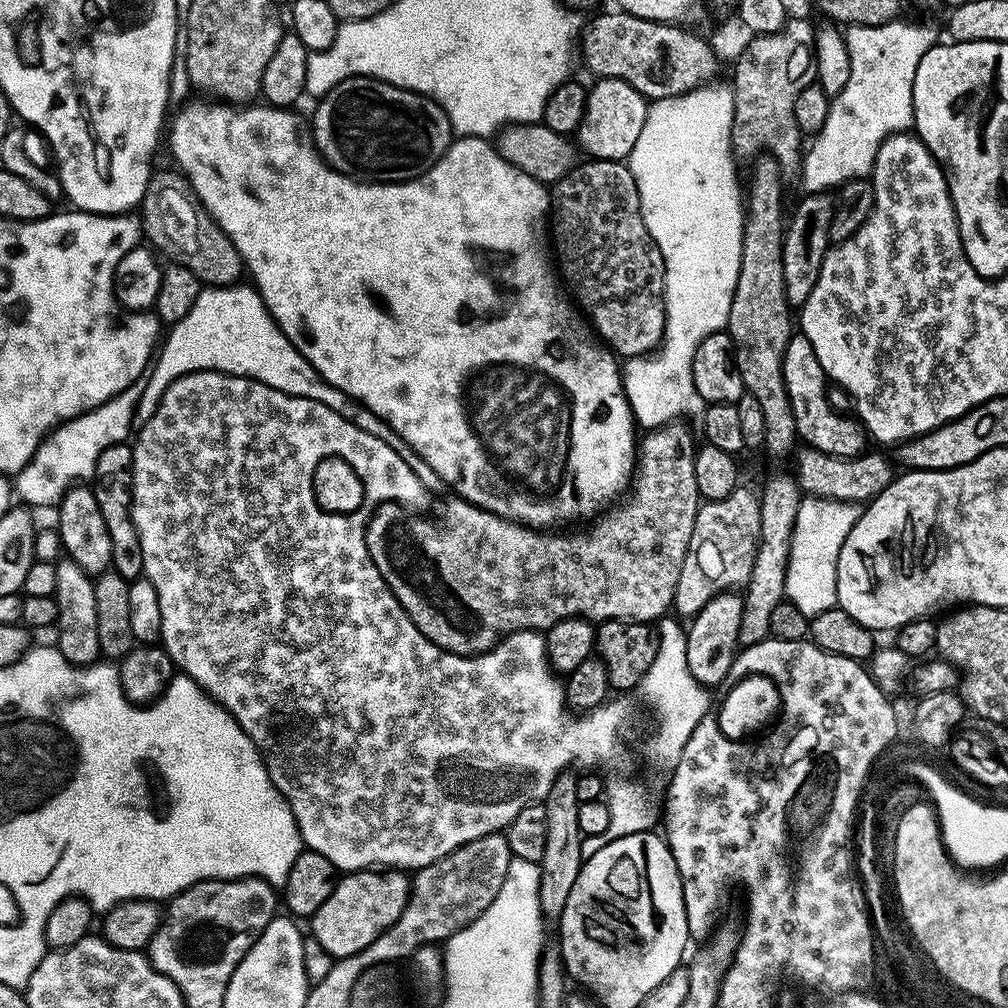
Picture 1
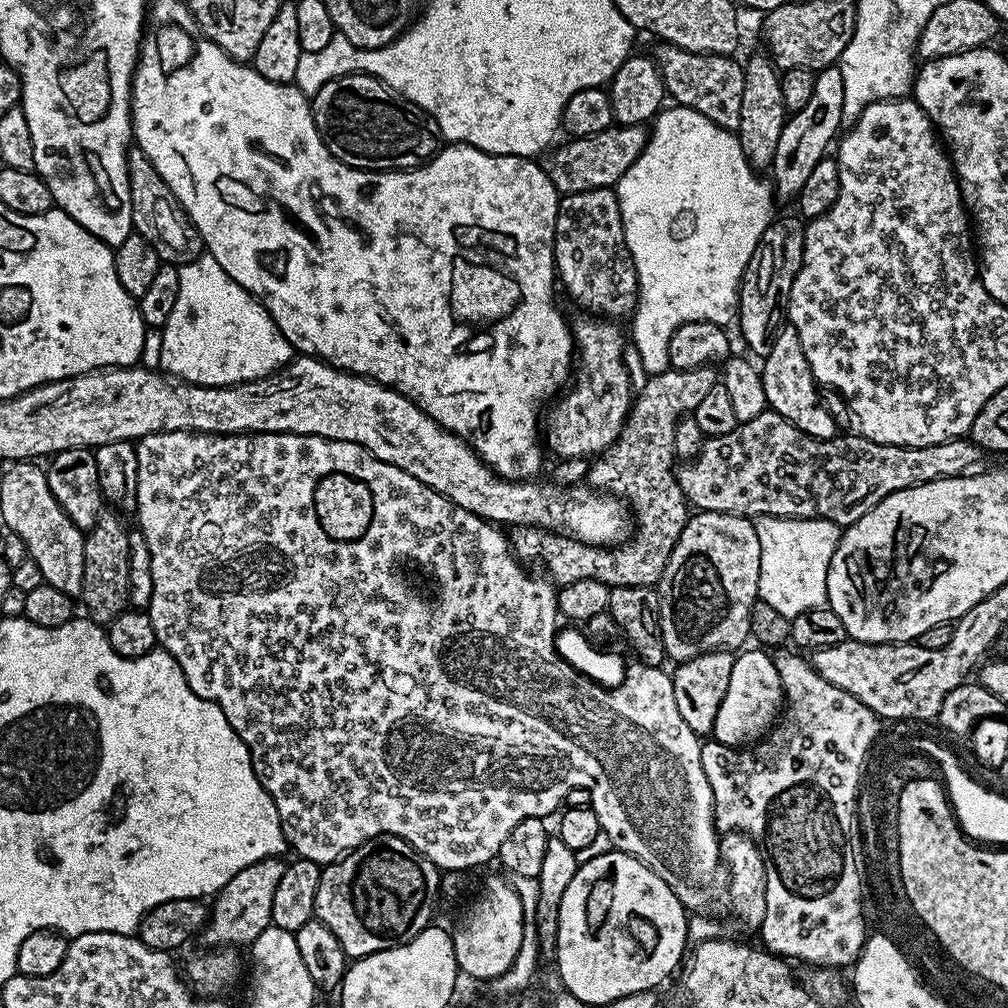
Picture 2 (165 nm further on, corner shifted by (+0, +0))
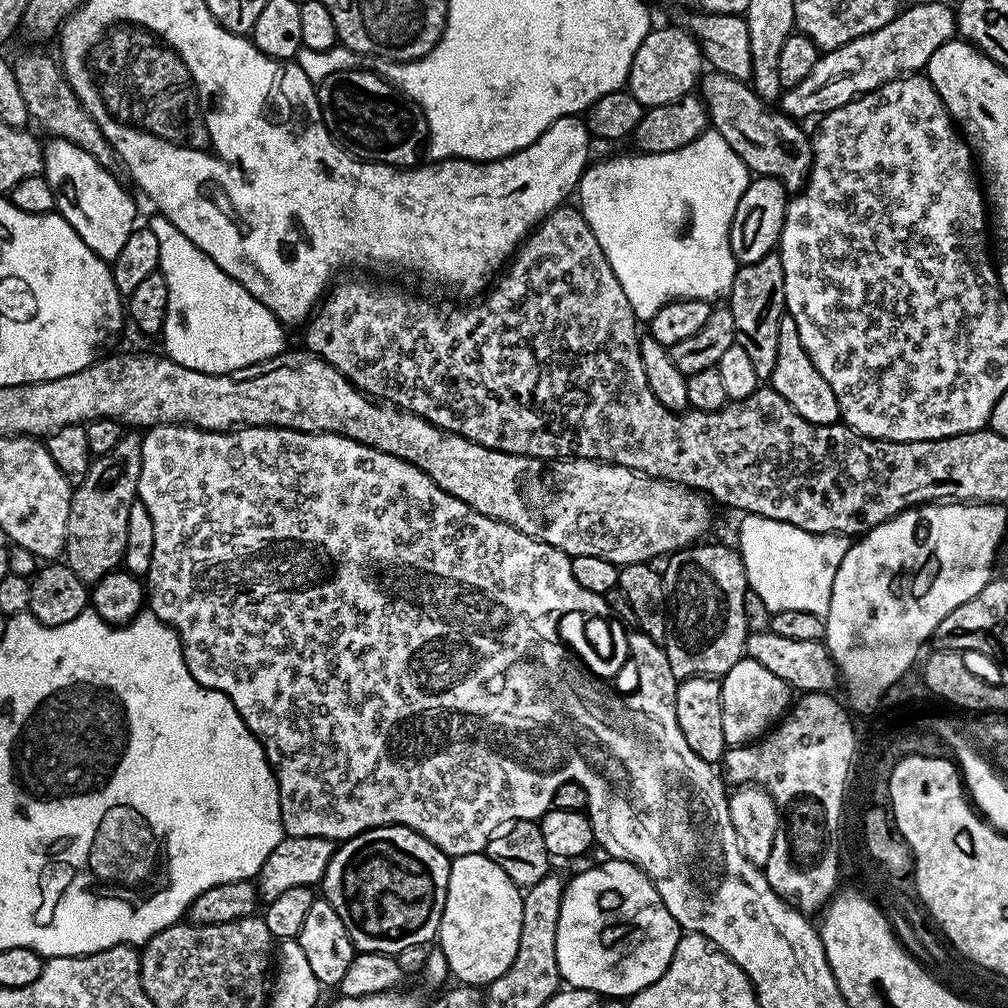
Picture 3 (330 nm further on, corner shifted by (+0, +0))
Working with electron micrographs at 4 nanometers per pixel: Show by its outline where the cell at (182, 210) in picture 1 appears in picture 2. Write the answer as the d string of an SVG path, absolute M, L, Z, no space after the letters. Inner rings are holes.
M138 147L128 151L128 181L131 190L131 222L133 231L154 246L163 263L188 263L203 255L204 247L201 236L192 221L188 219L173 192L152 163L144 157Z

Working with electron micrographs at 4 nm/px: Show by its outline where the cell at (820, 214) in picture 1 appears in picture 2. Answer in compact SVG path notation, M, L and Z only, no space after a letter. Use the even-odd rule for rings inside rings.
M784 216L781 220L773 219L769 223L760 236L760 244L750 258L744 279L740 282L738 324L740 320L740 332L744 335L745 346L749 348L747 351L753 357L757 356L756 358L770 354L774 338L778 338L780 329L785 327L788 295L804 261L805 221L793 216Z

